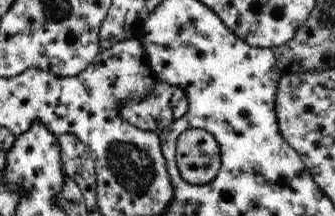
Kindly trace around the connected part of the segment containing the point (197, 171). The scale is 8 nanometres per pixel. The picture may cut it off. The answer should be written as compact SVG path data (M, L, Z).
M187 130L177 140L177 164L187 182L211 182L221 166L219 146L205 130Z

